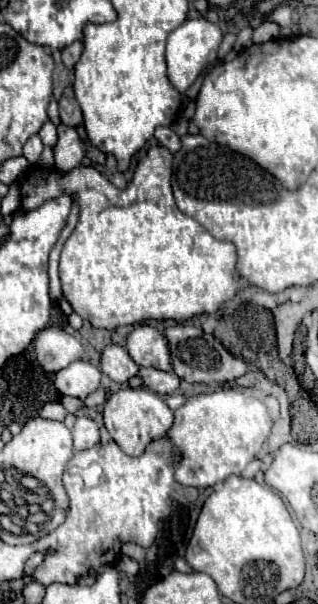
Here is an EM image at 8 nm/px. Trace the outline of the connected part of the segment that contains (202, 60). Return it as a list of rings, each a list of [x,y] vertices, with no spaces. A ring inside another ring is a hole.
[[[205,17],[187,19],[183,25],[179,25],[167,39],[167,75],[169,75],[169,81],[173,83],[173,87],[179,89],[181,93],[187,91],[199,77],[201,69],[217,59],[221,41],[223,41],[221,27],[211,23]]]

